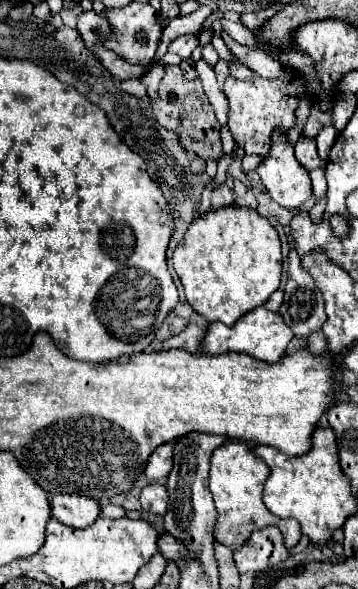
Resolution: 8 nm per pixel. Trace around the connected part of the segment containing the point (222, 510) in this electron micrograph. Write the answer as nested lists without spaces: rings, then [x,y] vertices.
[[[226,440],[222,446],[218,446],[210,460],[210,490],[214,494],[218,520],[214,526],[214,538],[236,550],[240,548],[254,530],[260,530],[268,524],[276,524],[284,536],[284,546],[290,550],[300,540],[300,524],[296,520],[282,520],[276,518],[262,502],[262,488],[270,474],[268,464],[254,454],[250,444],[238,442],[238,440]]]

